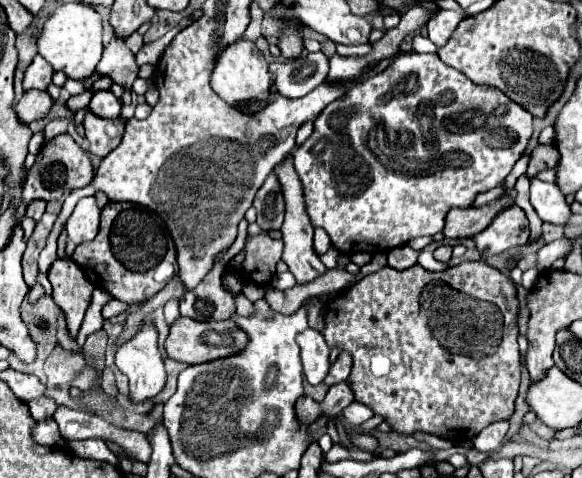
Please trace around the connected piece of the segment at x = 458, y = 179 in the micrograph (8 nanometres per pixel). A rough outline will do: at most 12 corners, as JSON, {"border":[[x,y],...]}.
{"border":[[397,55],[295,147],[343,255],[441,233],[531,113]]}

